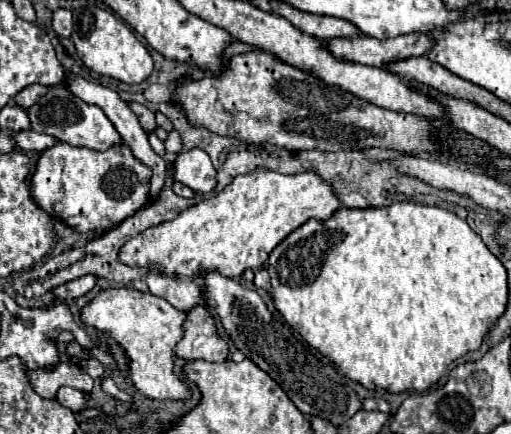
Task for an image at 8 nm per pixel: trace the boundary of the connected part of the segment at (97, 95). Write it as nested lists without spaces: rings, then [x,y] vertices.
[[[69,75],[69,79],[67,79],[67,87],[79,97],[79,99],[83,99],[85,103],[91,103],[91,105],[97,105],[107,117],[109,117],[109,121],[115,125],[115,129],[119,131],[119,135],[121,135],[121,139],[123,139],[123,143],[125,145],[129,145],[129,149],[133,151],[133,155],[143,163],[143,165],[147,165],[147,167],[151,167],[153,169],[153,175],[151,175],[151,201],[159,201],[159,195],[161,195],[161,191],[163,191],[163,185],[165,185],[165,161],[159,157],[159,155],[155,155],[155,151],[153,151],[153,147],[149,145],[149,139],[147,139],[147,133],[143,131],[143,127],[139,125],[139,119],[135,117],[135,113],[129,109],[129,105],[115,93],[115,91],[111,91],[109,87],[103,87],[103,85],[97,85],[97,83],[91,83],[91,81],[85,81],[85,79],[81,79],[81,77],[75,77],[75,75]]]

